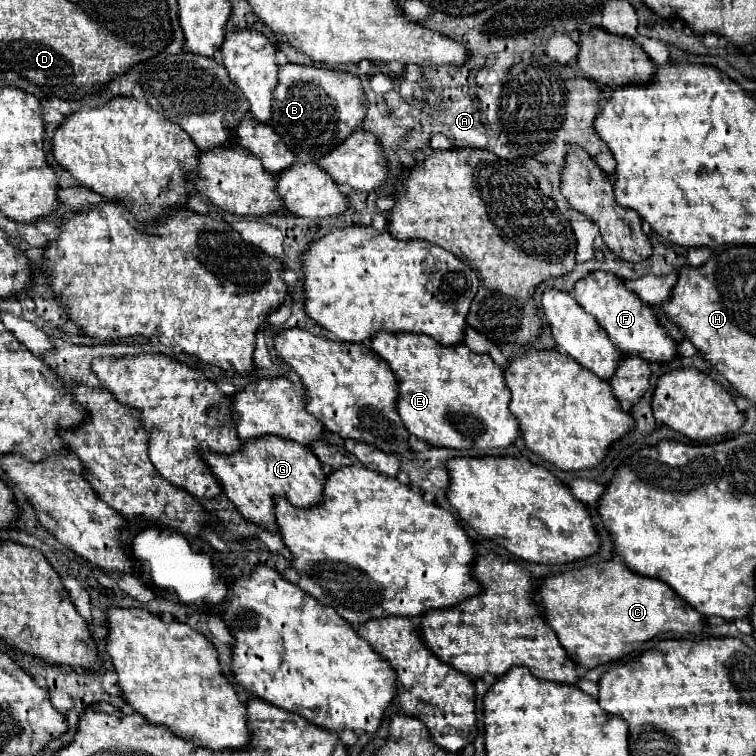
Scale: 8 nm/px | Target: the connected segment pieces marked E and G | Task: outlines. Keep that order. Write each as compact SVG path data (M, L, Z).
M378 331L370 339L370 349L390 365L398 379L396 409L410 435L416 435L418 439L434 447L452 447L460 451L486 451L496 447L508 447L520 435L518 421L508 409L510 391L506 389L502 369L490 359L490 355L474 353L462 343L446 347L426 335L388 331Z
M264 435L256 439L246 439L244 447L236 453L212 453L202 451L204 463L210 467L212 475L218 479L224 495L232 499L236 509L252 523L260 523L274 533L278 533L274 519L274 495L286 497L292 505L312 507L322 501L322 483L326 473L316 459L316 455L290 439L282 439L278 435Z

